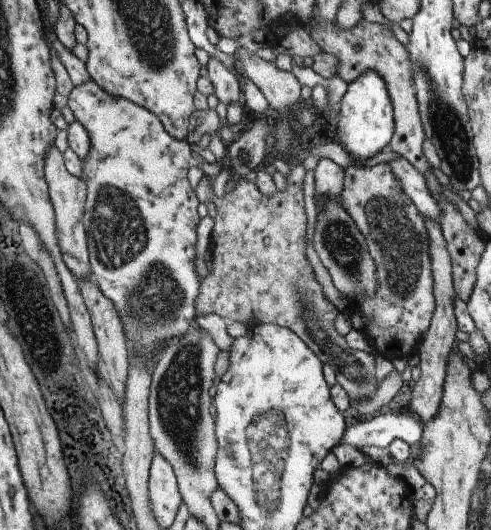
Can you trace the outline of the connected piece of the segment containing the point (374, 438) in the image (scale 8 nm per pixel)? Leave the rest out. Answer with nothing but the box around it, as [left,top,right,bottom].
[338,409,423,451]

